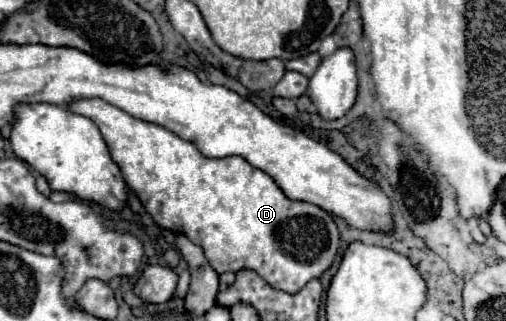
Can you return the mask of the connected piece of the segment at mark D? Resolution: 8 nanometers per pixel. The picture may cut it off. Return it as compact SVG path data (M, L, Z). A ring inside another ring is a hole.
M98 98L76 100L68 108L94 120L94 124L100 128L110 148L112 160L120 166L128 188L138 196L152 220L166 230L176 234L184 232L190 240L198 242L204 250L204 256L210 260L210 266L218 274L228 270L254 270L272 288L294 294L302 290L312 278L320 278L334 264L334 258L340 250L340 234L332 214L318 208L316 204L286 198L266 172L254 168L244 158L206 158L192 142L178 138L158 124L136 120L128 112Z

